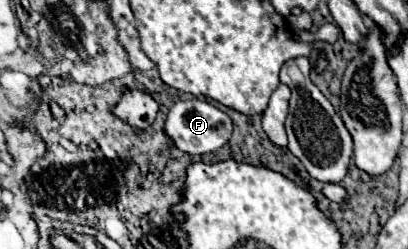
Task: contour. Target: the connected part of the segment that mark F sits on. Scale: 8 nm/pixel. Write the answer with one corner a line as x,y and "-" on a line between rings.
193,98
193,100
179,100
171,106
165,122
165,132
171,136
173,144
189,154
205,154
205,152
217,152
223,144
229,142
233,132
231,118
215,108
213,104

